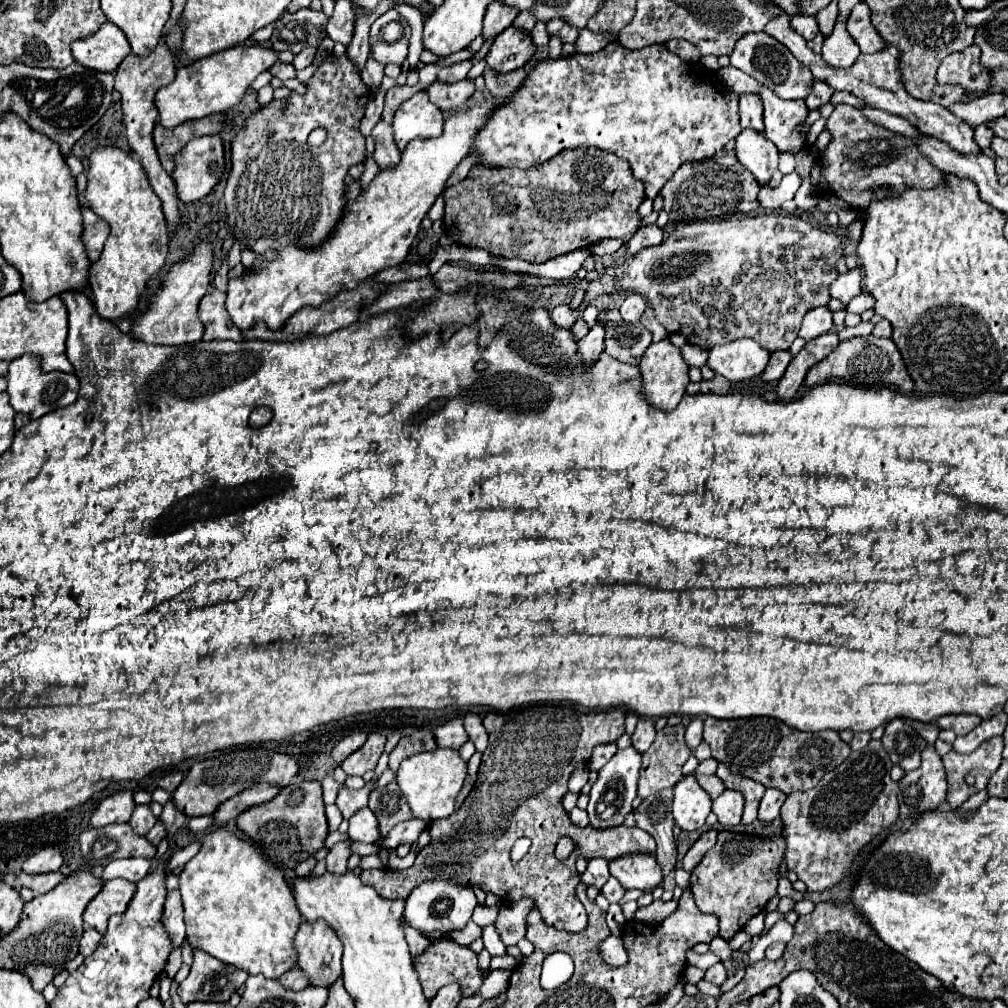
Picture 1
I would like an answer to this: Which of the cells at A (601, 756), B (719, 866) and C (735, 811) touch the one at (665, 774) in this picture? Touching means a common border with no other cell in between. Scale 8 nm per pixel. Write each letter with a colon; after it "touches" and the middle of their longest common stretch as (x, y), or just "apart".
A: apart
B: apart
C: apart

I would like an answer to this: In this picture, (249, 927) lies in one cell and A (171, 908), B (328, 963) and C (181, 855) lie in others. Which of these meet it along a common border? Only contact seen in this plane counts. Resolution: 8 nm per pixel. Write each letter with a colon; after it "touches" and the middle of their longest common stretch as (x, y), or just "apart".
A: touches (184, 912)
B: touches (294, 943)
C: touches (195, 854)

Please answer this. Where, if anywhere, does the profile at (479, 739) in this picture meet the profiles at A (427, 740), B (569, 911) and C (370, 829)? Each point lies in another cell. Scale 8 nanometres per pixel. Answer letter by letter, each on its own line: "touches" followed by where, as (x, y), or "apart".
A: apart
B: touches (487, 733)
C: apart

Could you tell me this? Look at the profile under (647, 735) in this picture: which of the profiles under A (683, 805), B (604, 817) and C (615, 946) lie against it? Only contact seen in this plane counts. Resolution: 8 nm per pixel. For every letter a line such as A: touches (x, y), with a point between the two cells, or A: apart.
A: apart
B: touches (637, 750)
C: apart

